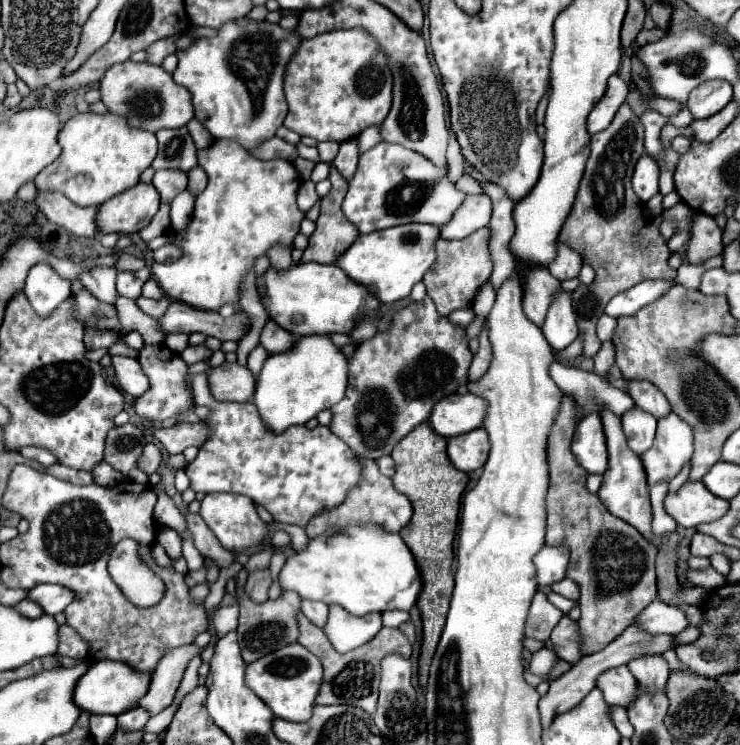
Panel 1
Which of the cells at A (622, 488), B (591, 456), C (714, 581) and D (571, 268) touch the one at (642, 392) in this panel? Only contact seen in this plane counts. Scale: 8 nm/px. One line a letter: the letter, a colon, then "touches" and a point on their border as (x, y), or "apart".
A: apart
B: apart
C: apart
D: apart

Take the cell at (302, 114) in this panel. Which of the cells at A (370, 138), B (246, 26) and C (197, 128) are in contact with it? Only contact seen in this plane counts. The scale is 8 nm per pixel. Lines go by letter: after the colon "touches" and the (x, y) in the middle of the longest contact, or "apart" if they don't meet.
A: touches (367, 127)
B: touches (283, 81)
C: apart

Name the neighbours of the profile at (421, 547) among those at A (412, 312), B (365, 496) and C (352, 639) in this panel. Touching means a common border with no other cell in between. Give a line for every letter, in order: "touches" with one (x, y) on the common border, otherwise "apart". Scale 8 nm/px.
A: touches (406, 435)
B: touches (408, 499)
C: apart

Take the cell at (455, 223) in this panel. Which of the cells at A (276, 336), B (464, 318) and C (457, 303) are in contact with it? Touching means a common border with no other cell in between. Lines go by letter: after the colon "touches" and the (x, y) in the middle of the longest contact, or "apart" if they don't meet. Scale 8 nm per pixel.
A: apart
B: apart
C: touches (463, 237)

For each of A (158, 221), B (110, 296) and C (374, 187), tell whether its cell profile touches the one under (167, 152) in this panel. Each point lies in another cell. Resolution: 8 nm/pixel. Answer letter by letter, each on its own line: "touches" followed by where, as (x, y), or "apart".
A: apart
B: apart
C: apart

